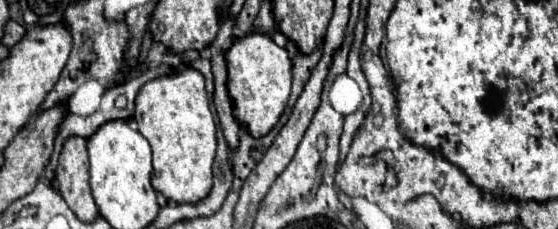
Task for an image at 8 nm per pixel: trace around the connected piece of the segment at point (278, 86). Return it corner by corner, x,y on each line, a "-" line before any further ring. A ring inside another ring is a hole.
250,32
246,38
240,38
232,44
232,48
226,52
228,62
228,94
234,108
234,118
246,126
250,136
262,138
270,134
270,130
276,126
280,116
284,114
288,96
290,96
290,84
292,84
292,60
286,52
286,48
280,48
274,44
266,34

